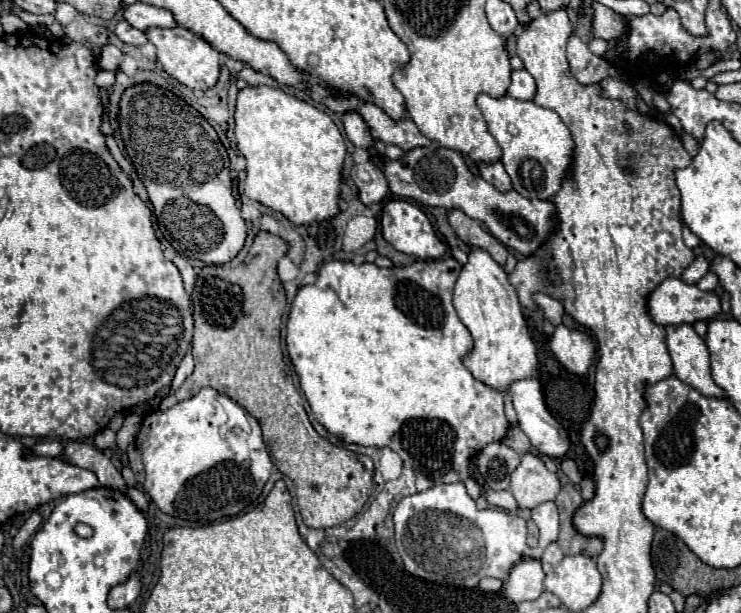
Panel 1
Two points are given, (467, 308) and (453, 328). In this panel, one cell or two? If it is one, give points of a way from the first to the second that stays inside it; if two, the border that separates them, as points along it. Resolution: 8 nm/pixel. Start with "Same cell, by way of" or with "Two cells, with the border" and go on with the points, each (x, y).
Two cells, with the border (463, 266), (453, 291), (453, 305), (462, 324), (468, 328), (474, 341), (472, 350), (463, 357), (463, 363), (470, 370), (472, 376), (476, 378)

